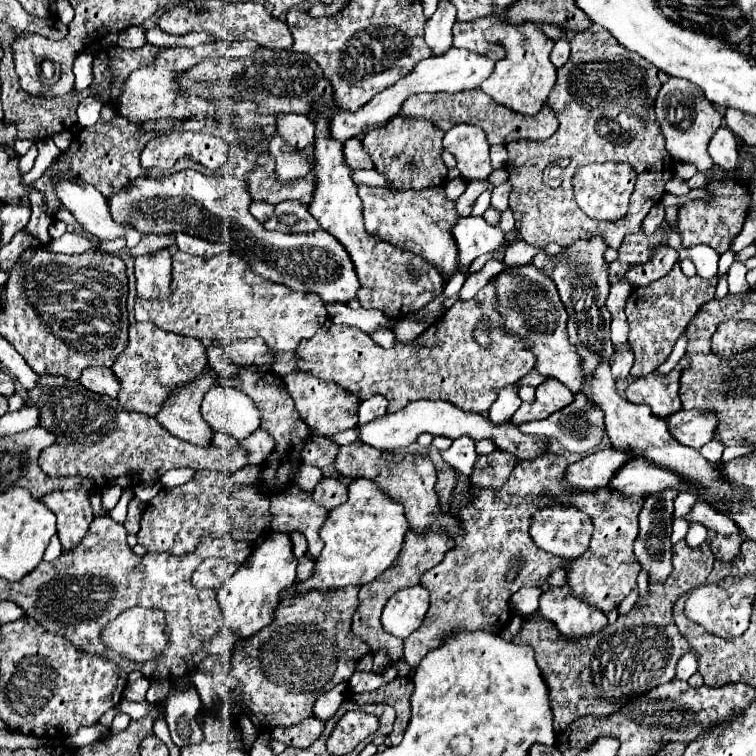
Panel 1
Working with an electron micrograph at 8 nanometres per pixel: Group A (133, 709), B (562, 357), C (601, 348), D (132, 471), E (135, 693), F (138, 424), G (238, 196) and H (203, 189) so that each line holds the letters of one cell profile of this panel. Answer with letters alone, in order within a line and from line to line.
A
B
C
D F
E
G H

